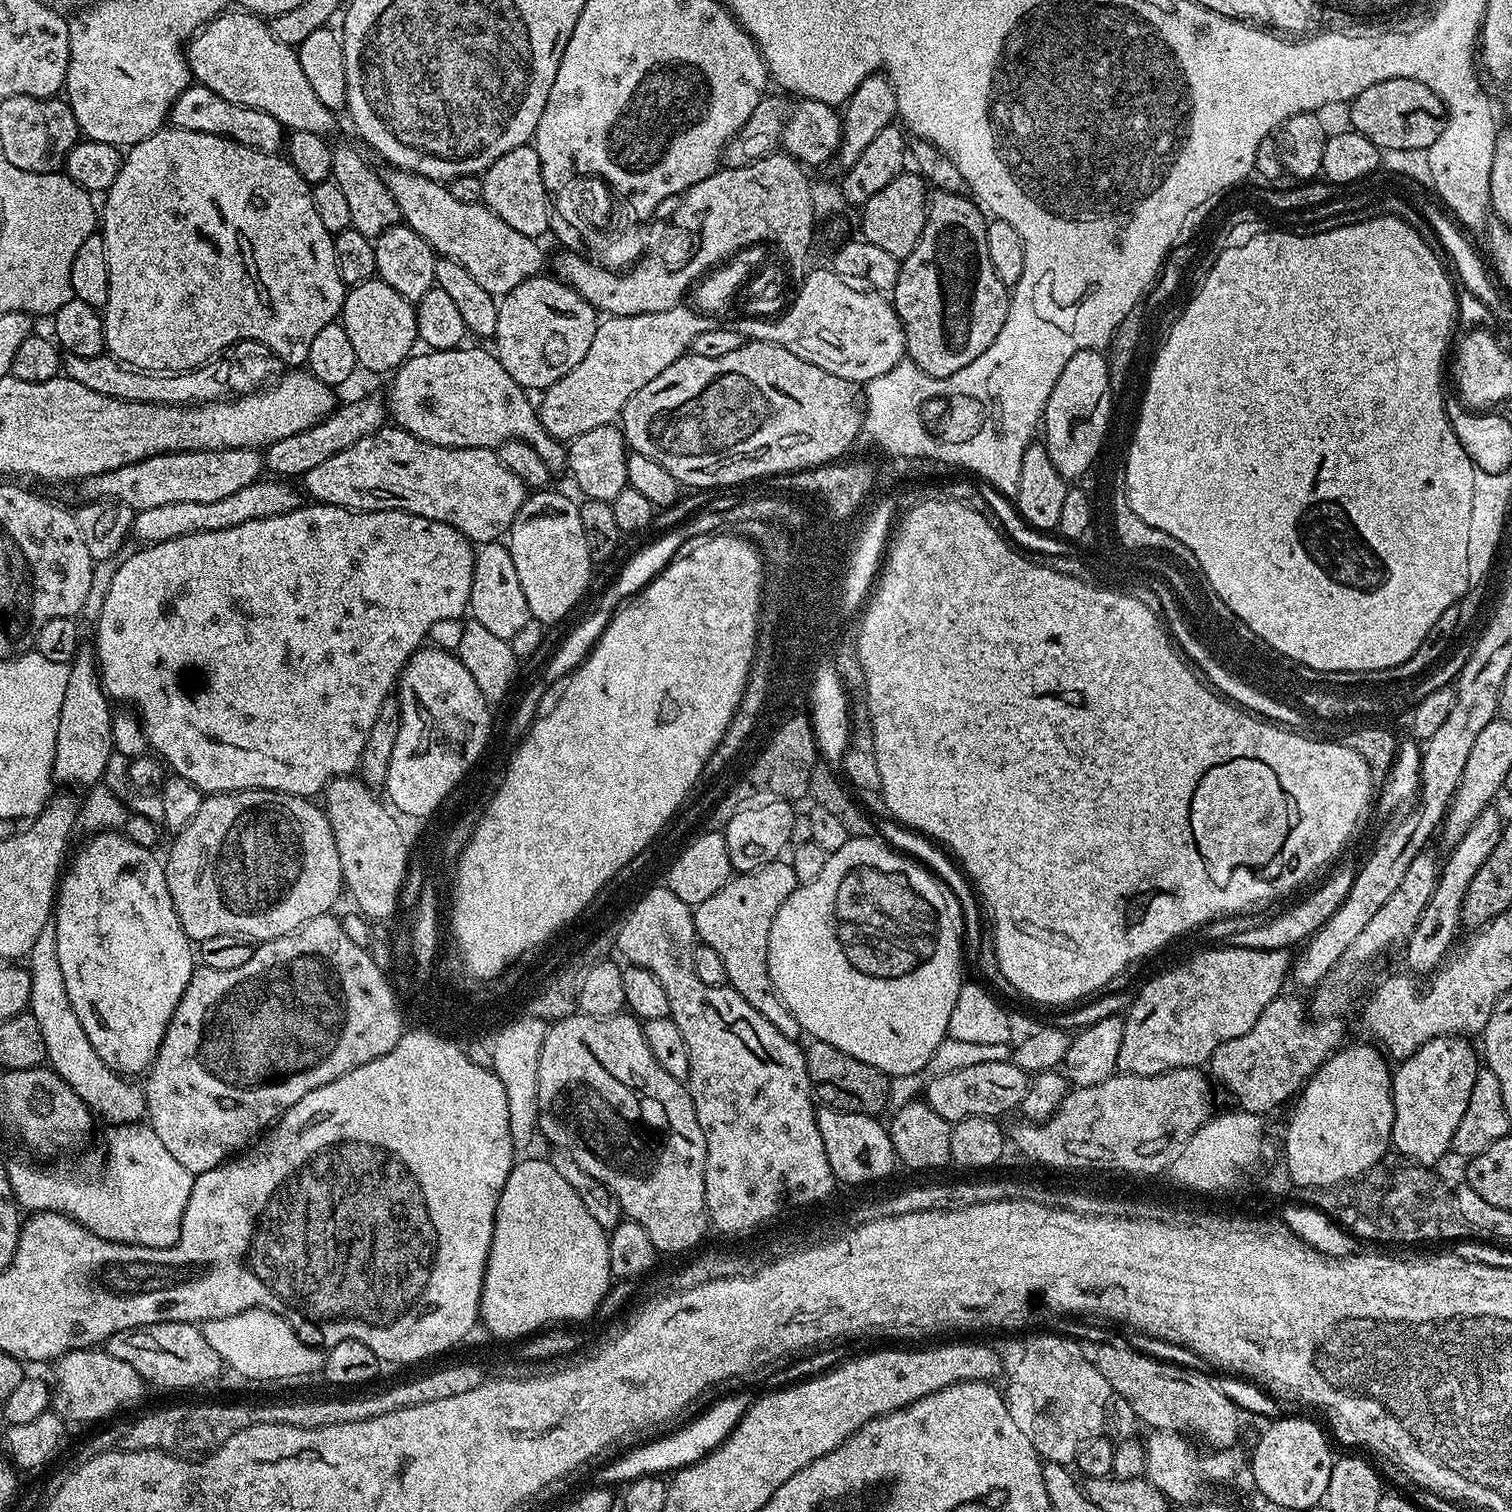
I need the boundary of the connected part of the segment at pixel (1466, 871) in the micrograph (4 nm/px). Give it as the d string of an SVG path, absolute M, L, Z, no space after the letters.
M1489 806L1467 828L1466 834L1453 845L1448 860L1439 869L1434 894L1425 910L1419 916L1414 930L1406 938L1406 964L1413 975L1431 975L1437 970L1447 957L1449 950L1457 939L1458 926L1462 924L1461 902L1465 898L1466 890L1474 878L1474 874L1481 868L1482 863L1493 852L1503 828L1503 815L1499 815L1495 807Z

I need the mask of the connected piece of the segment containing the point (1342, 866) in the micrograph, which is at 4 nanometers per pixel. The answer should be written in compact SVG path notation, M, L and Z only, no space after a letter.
M1341 862L1335 863L1330 876L1300 903L1272 919L1269 924L1239 929L1236 935L1228 939L1229 945L1236 948L1280 949L1303 943L1333 916L1334 911L1345 901L1346 894L1350 894L1350 886L1354 886L1357 865Z

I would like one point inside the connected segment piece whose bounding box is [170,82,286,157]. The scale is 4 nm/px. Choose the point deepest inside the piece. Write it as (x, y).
(197, 108)

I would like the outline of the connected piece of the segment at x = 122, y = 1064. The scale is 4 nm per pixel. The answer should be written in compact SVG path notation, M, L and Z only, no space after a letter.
M102 831L97 832L95 835L91 837L92 840L88 845L85 846L84 849L81 850L80 853L77 854L76 857L71 860L67 865L66 871L59 877L59 885L58 891L55 896L55 909L54 909L54 921L57 926L57 940L58 940L58 963L62 966L62 975L63 981L66 984L66 994L69 995L70 1005L73 1006L74 1013L78 1016L78 1021L82 1024L82 1029L85 1030L86 1036L90 1038L90 1043L94 1046L94 1050L98 1052L98 1056L102 1058L102 1062L106 1064L106 1066L110 1067L116 1073L121 1073L125 1077L132 1078L135 1077L135 1072L141 1072L141 1074L147 1073L149 1069L151 1069L152 1065L155 1064L157 1056L160 1055L160 1047L164 1045L164 1036L168 1032L168 1027L170 1026L170 1022L172 1021L172 1016L176 1012L176 1007L178 1006L178 1002L182 998L182 994L186 990L186 986L190 982L190 978L192 977L194 971L194 944L193 941L189 940L188 935L186 934L186 930L182 930L182 922L178 922L178 914L174 910L174 902L170 898L170 890L168 889L168 883L166 882L166 874L164 873L164 865L162 863L161 857L156 857L157 854L151 848L143 848L142 846L138 846L134 842L130 842L130 838L125 836L123 831Z

